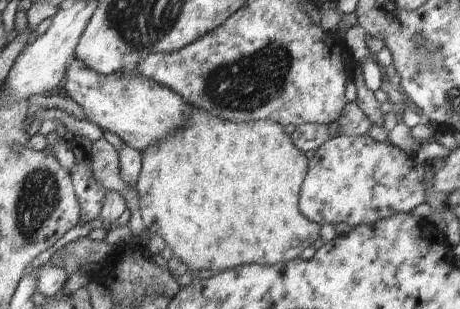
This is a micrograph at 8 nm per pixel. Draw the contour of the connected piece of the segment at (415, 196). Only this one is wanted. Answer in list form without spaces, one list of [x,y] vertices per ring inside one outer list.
[[[369,134],[339,135],[318,147],[313,158],[308,160],[308,170],[299,192],[299,211],[303,217],[320,226],[329,223],[335,227],[339,223],[347,223],[352,228],[371,225],[395,214],[407,214],[426,202],[429,192],[425,191],[425,172],[428,166],[427,160],[423,160],[420,156],[406,154],[390,141],[377,142]]]

